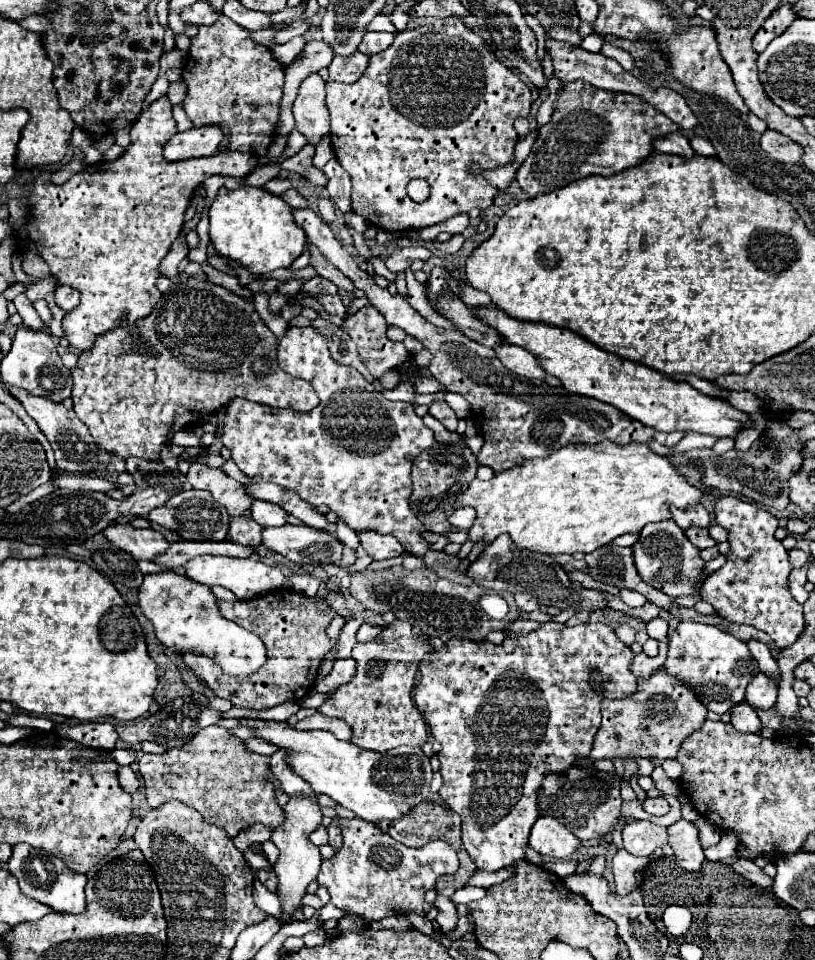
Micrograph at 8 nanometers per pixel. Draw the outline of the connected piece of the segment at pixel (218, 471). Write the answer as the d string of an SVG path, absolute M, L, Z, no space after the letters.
M190 464L190 470L186 474L188 482L198 490L208 490L222 506L226 506L230 518L248 514L254 496L250 496L244 488L244 484L236 482L234 478L226 476L222 468L210 468L208 464Z

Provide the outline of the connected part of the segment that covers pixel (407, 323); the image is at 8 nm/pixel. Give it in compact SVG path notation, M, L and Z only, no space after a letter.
M310 208L308 210L294 210L294 220L306 232L306 238L310 242L308 250L312 254L310 264L318 270L318 274L322 278L328 278L338 288L342 288L350 294L354 294L356 288L364 290L370 304L386 318L388 324L400 326L406 334L420 340L422 346L432 352L432 364L430 364L432 376L448 392L462 394L472 406L474 422L480 426L480 430L484 434L484 446L478 454L480 464L490 466L496 472L500 472L500 470L518 466L526 458L548 456L570 442L572 444L578 444L578 442L598 444L602 440L612 440L616 444L628 444L628 442L648 442L656 434L652 428L642 426L640 422L636 422L628 414L624 414L608 404L604 404L604 426L602 426L602 422L600 422L602 402L600 400L594 400L588 396L578 396L578 394L568 394L562 386L552 388L546 382L532 382L528 378L520 378L518 374L512 374L498 358L492 358L492 356L496 356L496 352L492 348L480 346L478 342L474 342L472 338L466 338L458 330L444 330L444 328L430 324L408 304L408 300L402 294L390 294L386 288L380 288L368 272L362 272L358 268L358 264L352 260L352 256L334 238L328 224L322 218L318 218Z

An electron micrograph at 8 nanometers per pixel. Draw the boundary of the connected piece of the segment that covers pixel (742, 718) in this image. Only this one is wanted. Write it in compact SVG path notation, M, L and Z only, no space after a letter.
M746 702L732 708L730 722L732 722L732 726L736 726L736 730L740 730L744 734L762 734L762 722L760 722L756 710L752 706L748 706Z

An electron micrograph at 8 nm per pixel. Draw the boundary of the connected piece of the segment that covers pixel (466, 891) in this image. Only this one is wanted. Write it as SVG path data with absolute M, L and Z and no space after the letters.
M464 886L460 890L456 890L456 894L452 896L454 904L468 904L468 902L474 902L478 898L484 898L486 894L486 888L472 888L472 886Z

